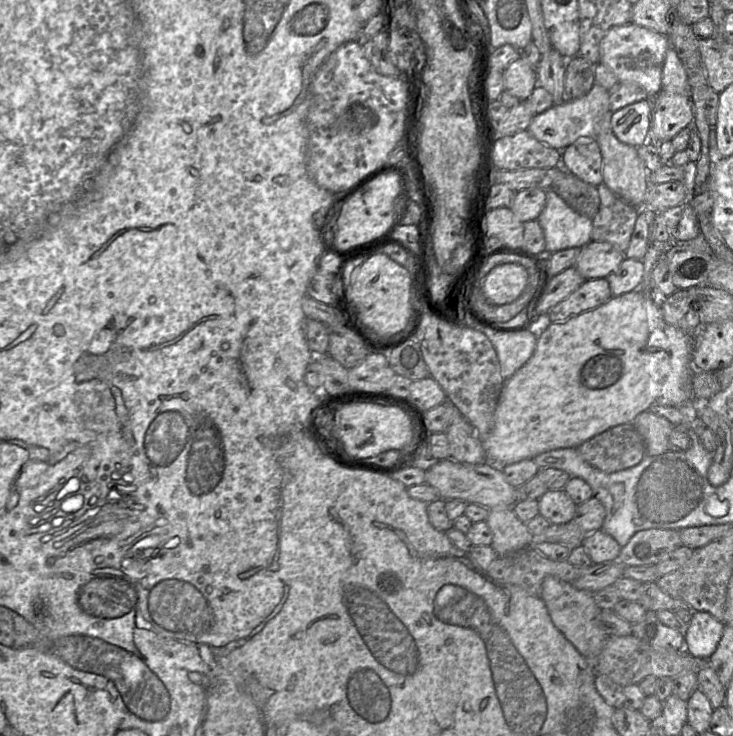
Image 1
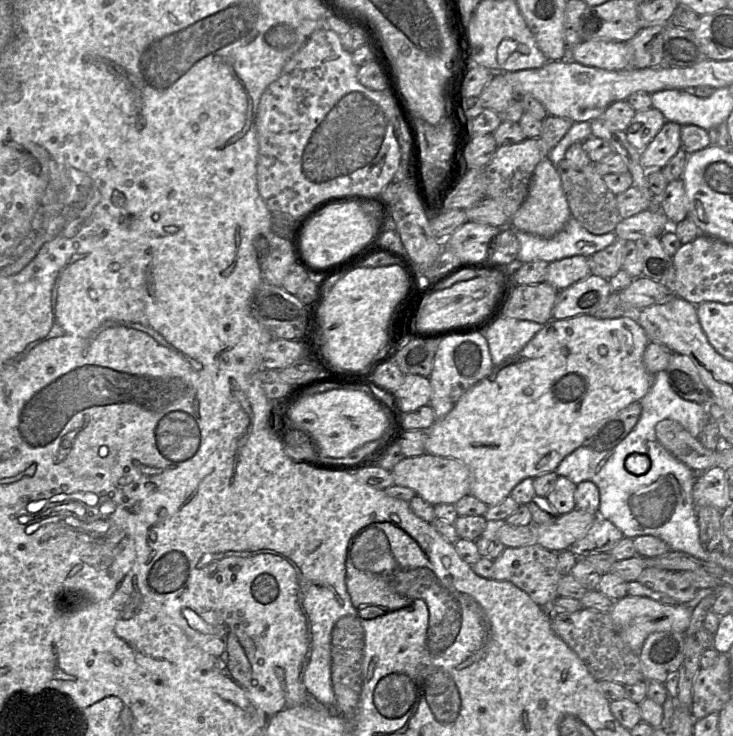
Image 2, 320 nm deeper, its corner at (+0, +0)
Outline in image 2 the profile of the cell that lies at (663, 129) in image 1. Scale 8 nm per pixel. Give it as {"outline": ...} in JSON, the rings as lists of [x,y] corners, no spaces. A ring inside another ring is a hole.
{"outline":[[[667,121],[647,147],[640,152],[640,162],[647,170],[662,169],[681,149],[681,125]]]}

